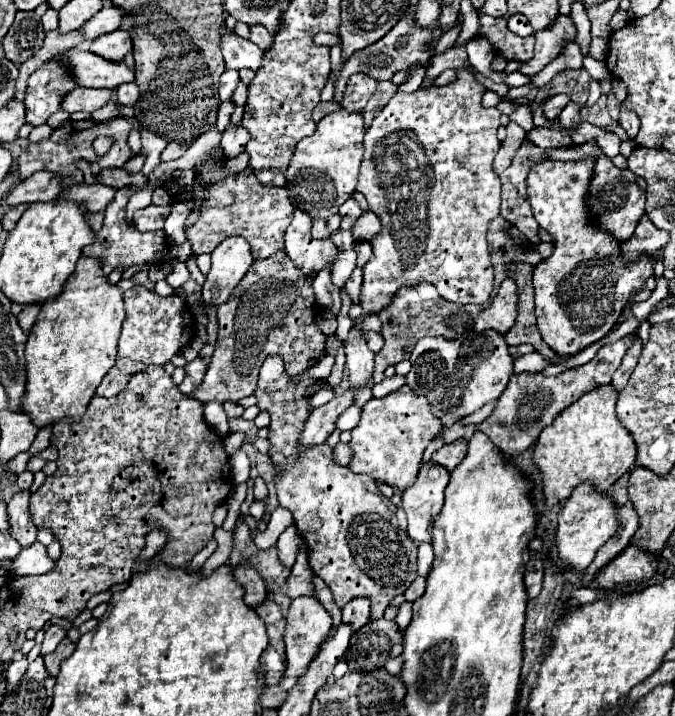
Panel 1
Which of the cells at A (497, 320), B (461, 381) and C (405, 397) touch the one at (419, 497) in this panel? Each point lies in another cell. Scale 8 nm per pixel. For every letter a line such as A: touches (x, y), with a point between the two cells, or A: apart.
A: apart
B: apart
C: touches (414, 479)

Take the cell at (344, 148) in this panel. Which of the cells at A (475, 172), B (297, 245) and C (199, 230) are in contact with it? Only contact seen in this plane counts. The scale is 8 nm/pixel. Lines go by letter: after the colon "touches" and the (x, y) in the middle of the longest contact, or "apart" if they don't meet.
A: touches (361, 160)
B: touches (304, 211)
C: touches (289, 196)

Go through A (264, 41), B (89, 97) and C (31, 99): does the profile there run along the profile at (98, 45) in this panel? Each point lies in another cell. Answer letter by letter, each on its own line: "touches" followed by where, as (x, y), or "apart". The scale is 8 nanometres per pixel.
A: apart
B: apart
C: apart

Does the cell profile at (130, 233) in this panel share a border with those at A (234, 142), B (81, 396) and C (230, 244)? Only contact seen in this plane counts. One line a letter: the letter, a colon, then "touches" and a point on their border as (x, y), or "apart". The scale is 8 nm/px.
A: apart
B: touches (99, 259)
C: apart

